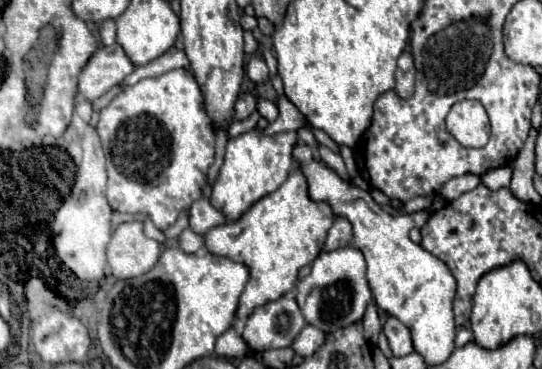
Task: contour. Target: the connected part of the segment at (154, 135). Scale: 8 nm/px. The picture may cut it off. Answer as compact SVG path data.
M174 69L154 79L142 79L136 85L124 85L122 91L100 111L98 135L106 155L108 187L106 197L114 211L146 213L160 231L166 231L182 209L200 199L206 173L214 163L216 129L206 113L206 101L194 75L186 69Z

